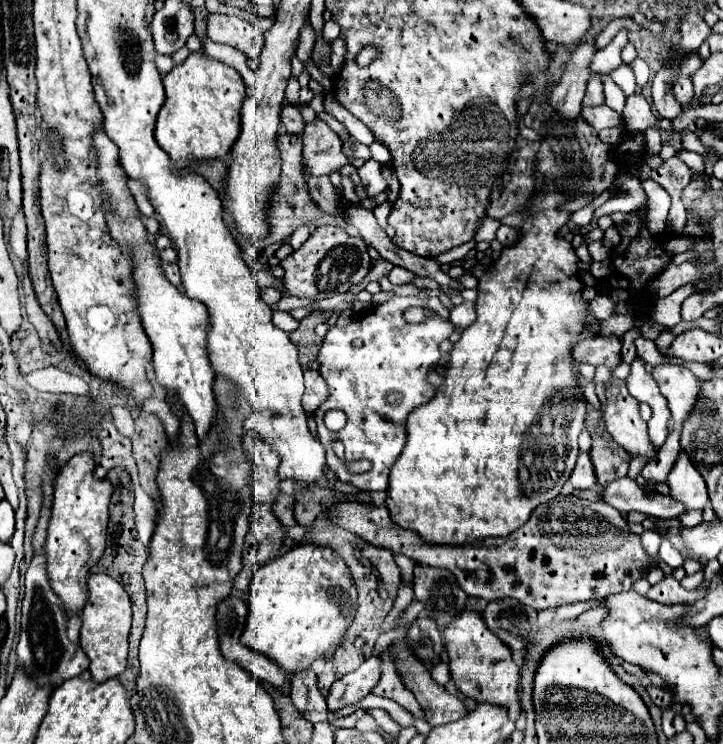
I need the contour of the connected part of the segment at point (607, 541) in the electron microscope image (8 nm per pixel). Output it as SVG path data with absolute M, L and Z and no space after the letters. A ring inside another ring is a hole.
M558 495L550 503L536 507L528 523L518 531L512 531L506 539L484 539L462 545L424 541L418 533L396 525L390 519L386 505L340 501L338 511L336 503L332 505L328 519L376 547L404 553L410 559L432 567L448 567L456 573L460 587L470 597L486 601L514 597L538 611L628 591L640 577L642 567L650 561L640 545L640 537L630 531L628 521L620 511L608 507L608 503L586 501L574 495Z

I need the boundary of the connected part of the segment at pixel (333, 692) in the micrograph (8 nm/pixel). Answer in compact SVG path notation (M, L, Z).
M390 629L380 633L370 659L366 659L356 671L340 677L330 687L330 693L326 697L326 703L328 703L330 711L342 709L342 707L348 707L348 705L356 705L362 697L366 697L376 687L376 683L380 681L380 675L382 675L380 653L382 653L382 649L386 649L388 643L392 643L392 631Z

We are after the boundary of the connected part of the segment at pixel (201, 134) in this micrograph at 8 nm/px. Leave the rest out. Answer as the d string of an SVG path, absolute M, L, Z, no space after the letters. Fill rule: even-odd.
M192 53L182 65L164 75L166 101L158 113L156 141L182 169L194 161L222 159L234 147L240 133L240 109L246 99L246 85L234 67L228 67L204 53Z

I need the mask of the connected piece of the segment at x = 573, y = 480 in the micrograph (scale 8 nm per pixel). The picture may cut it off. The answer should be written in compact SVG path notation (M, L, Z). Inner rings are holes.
M580 453L576 467L572 469L572 475L568 479L568 483L574 489L592 489L596 485L596 473L594 473L594 465L590 461L588 453Z

